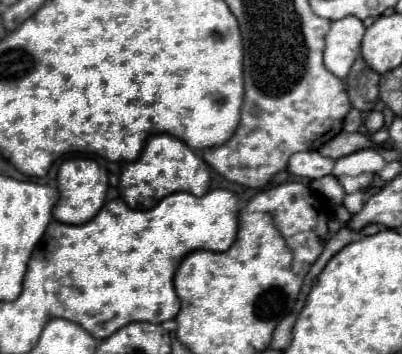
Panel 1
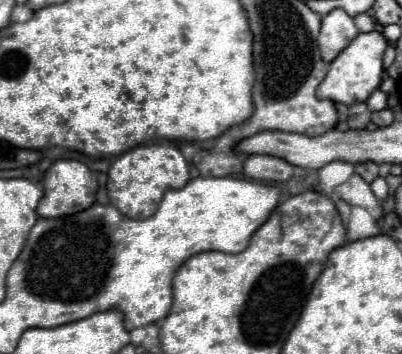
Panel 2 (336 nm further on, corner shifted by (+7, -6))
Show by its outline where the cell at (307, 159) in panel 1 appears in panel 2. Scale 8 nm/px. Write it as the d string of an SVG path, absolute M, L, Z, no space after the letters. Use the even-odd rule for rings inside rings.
M257 154L257 156L247 156L243 164L243 174L253 180L285 182L293 176L293 166L281 158Z

